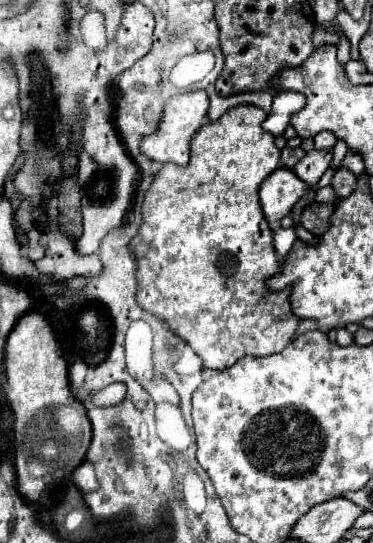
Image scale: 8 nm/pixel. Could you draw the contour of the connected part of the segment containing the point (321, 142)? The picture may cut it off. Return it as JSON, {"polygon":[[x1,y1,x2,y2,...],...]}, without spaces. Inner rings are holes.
{"polygon":[[321,131,319,135,313,137,313,141,315,141,315,149,331,149,335,145,337,137,331,135,331,131]]}

